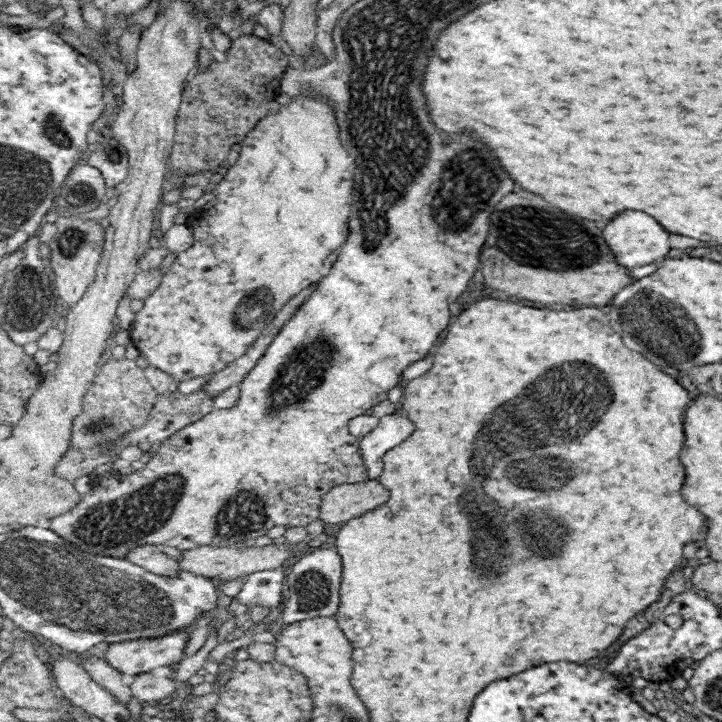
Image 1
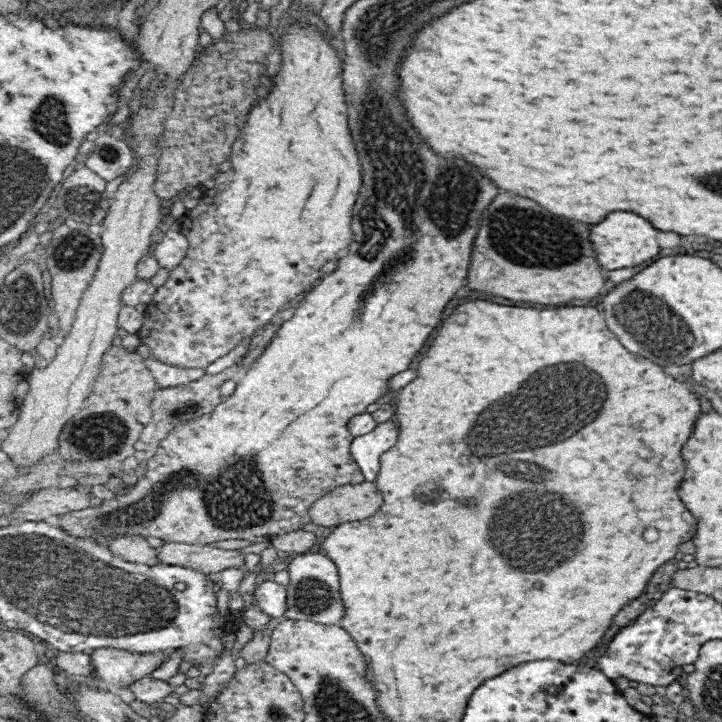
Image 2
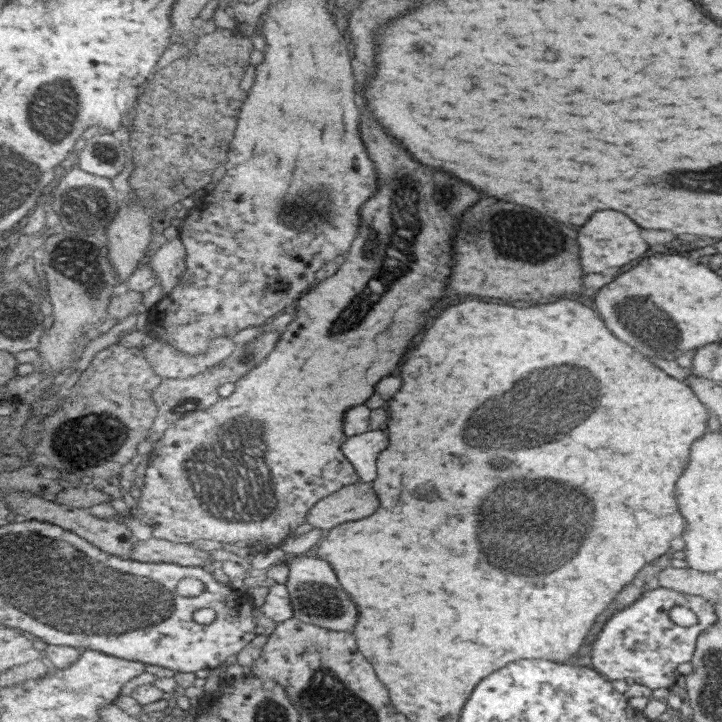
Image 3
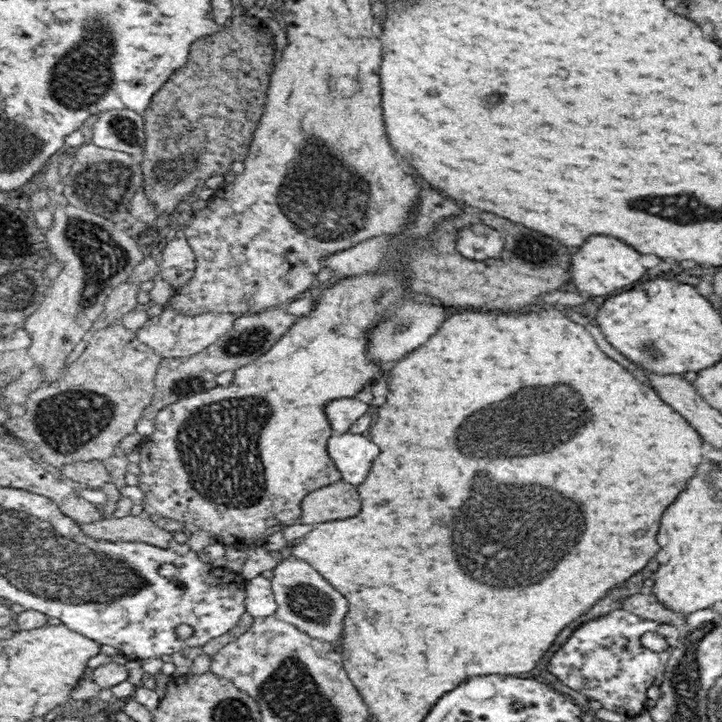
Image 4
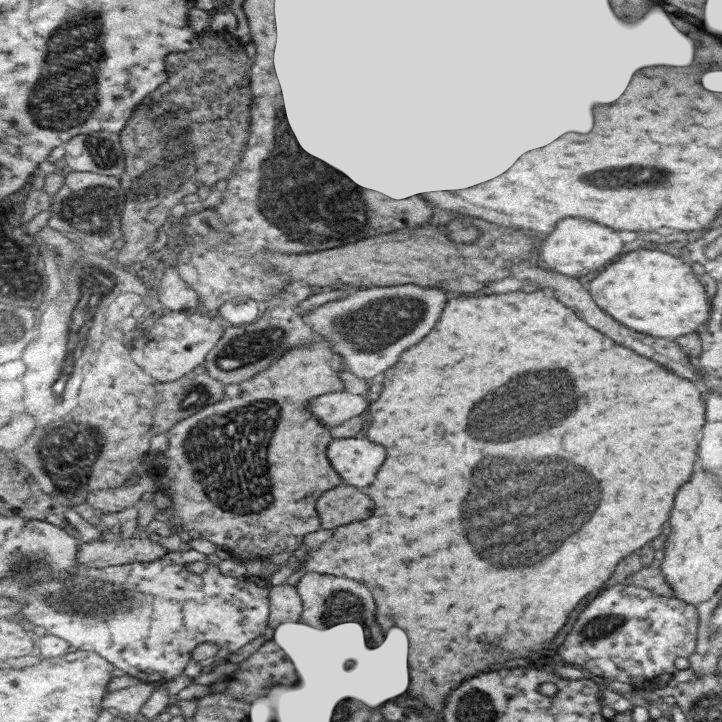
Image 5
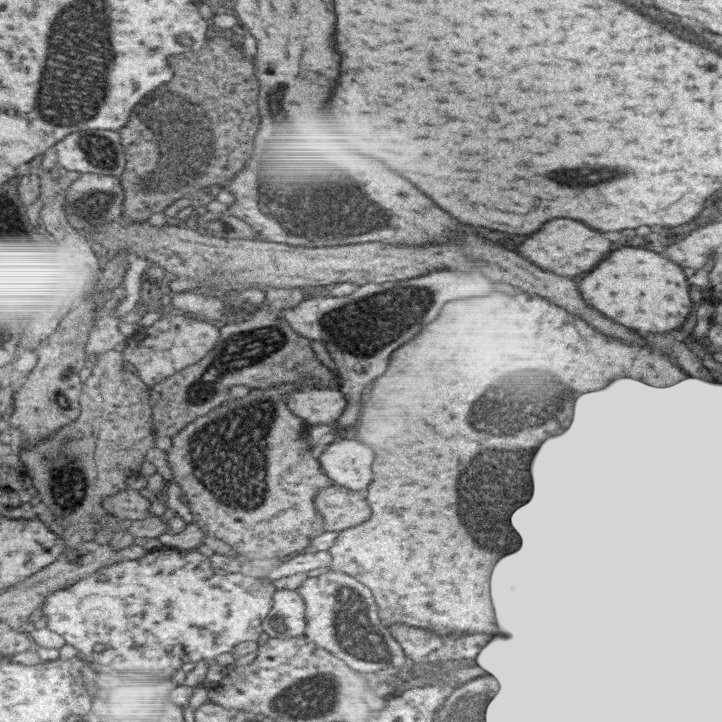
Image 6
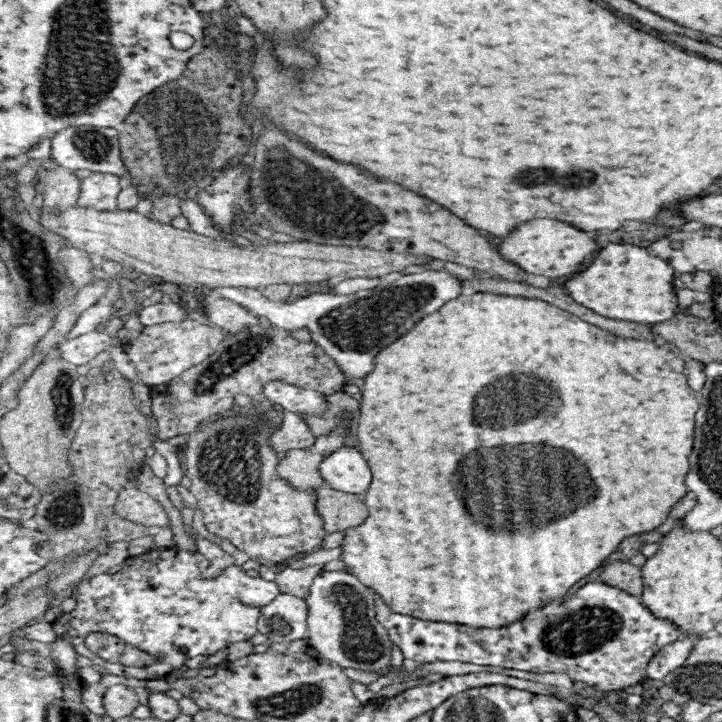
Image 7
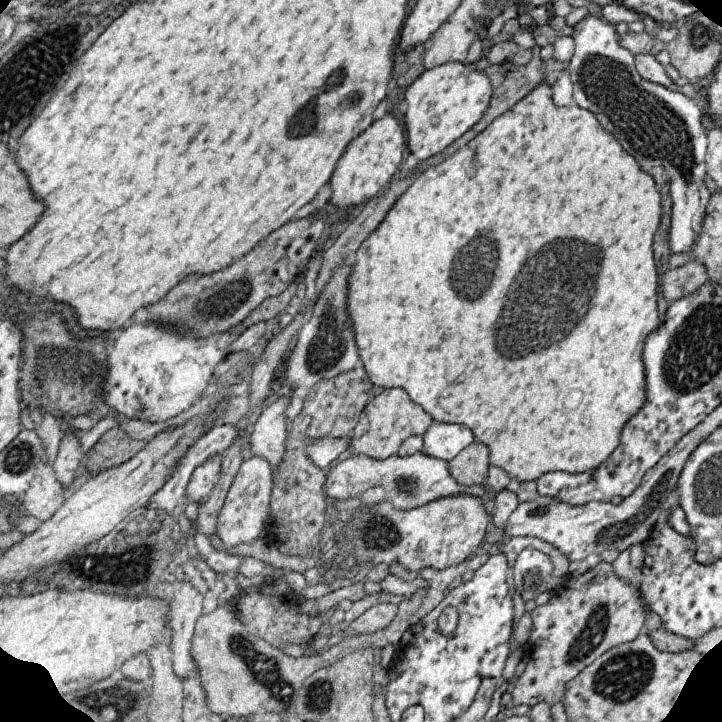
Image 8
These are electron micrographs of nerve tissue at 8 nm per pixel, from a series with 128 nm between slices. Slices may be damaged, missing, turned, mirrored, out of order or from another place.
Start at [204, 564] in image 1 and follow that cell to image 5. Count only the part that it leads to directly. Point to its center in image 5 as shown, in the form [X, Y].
[97, 554]

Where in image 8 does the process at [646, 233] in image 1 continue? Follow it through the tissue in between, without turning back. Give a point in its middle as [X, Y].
[374, 156]

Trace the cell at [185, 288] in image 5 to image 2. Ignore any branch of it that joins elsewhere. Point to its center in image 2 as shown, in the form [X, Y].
[173, 249]

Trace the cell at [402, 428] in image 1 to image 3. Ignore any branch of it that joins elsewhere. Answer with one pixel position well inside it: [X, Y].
[362, 450]

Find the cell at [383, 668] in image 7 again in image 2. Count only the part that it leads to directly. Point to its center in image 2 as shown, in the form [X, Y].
[314, 594]

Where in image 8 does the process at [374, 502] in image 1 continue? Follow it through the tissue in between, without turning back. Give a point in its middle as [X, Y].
[471, 466]

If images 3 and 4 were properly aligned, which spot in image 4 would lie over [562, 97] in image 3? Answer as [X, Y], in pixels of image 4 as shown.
[585, 116]

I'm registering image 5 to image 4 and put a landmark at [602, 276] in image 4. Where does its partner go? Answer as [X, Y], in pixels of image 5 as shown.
[593, 254]

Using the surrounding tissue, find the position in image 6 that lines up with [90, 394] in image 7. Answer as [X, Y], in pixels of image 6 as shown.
[90, 394]

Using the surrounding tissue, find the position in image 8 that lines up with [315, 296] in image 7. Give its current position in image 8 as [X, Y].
[281, 361]

